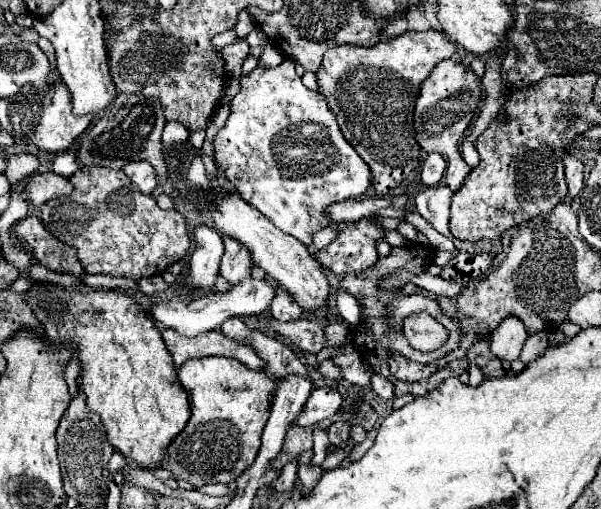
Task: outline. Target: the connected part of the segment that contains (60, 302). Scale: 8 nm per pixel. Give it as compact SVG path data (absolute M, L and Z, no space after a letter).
M32 283L28 291L28 305L44 327L46 337L54 345L66 345L70 349L80 349L82 361L82 381L80 389L86 395L88 407L102 417L106 435L114 449L118 449L136 467L156 469L166 457L168 445L180 435L190 419L188 393L178 383L178 371L172 363L172 355L166 349L156 323L138 307L138 303L118 291L66 291L62 287Z

